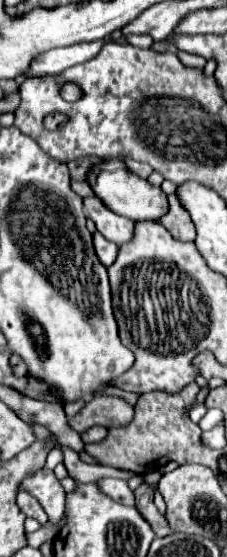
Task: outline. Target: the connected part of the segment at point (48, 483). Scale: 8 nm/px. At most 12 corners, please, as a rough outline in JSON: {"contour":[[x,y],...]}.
{"contour":[[53,470],[33,472],[21,480],[43,506],[49,520],[61,520],[65,490]]}

